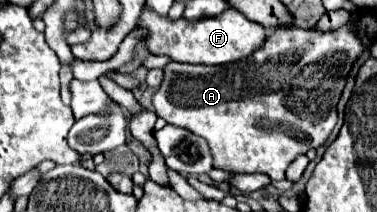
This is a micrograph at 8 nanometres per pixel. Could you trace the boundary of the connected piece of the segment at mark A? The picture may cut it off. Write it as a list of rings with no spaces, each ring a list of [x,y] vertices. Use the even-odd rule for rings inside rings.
[[[351,20],[333,32],[315,32],[311,28],[273,30],[263,48],[249,56],[249,60],[241,60],[241,64],[167,64],[165,80],[153,96],[155,114],[169,124],[189,128],[197,136],[209,140],[215,168],[237,174],[263,172],[271,176],[271,180],[283,180],[287,166],[297,158],[297,154],[305,154],[311,142],[313,148],[321,146],[331,134],[337,124],[337,102],[345,86],[345,76],[361,52]]]

